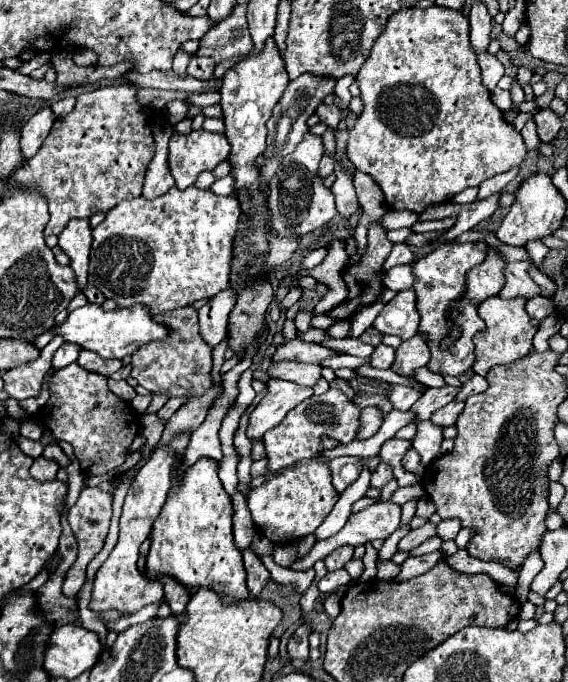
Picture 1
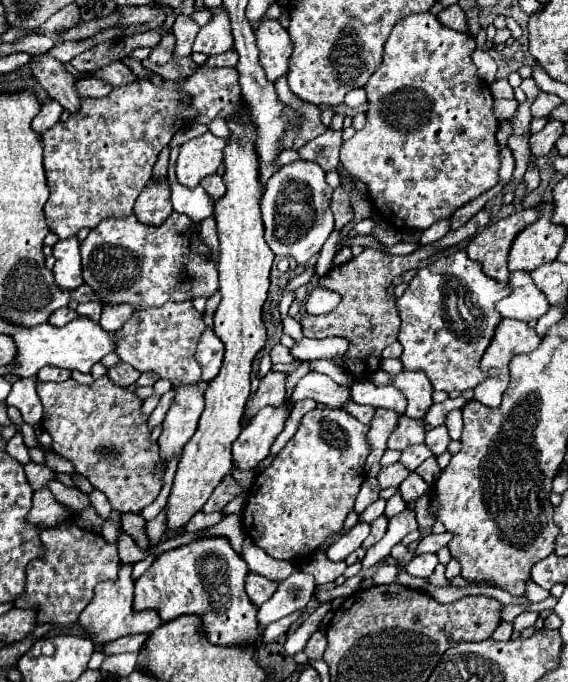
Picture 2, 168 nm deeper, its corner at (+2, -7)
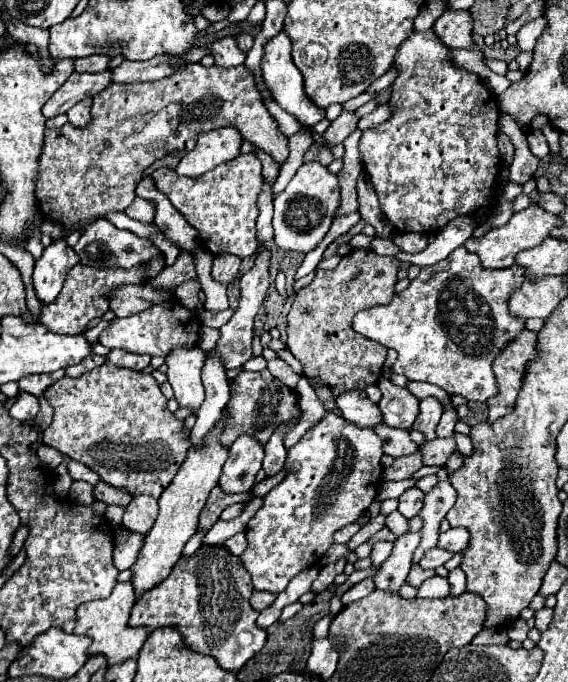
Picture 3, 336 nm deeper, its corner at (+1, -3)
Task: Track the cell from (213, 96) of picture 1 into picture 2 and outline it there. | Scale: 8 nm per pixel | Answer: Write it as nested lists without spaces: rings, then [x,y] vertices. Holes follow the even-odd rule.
[[[219,117],[209,123],[208,128],[208,130],[217,137],[228,139],[228,137],[231,135],[226,122]]]

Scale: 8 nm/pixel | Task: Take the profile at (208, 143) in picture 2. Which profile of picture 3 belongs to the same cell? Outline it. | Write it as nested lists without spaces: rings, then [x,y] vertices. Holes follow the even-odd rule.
[[[234,127],[204,131],[200,133],[196,147],[182,155],[176,173],[184,177],[204,175],[206,171],[234,159],[240,151],[240,145],[242,145],[242,135]]]

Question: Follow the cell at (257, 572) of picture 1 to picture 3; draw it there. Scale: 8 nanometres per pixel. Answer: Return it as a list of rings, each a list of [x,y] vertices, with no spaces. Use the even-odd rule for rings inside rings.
[[[254,591],[252,597],[250,597],[250,605],[252,605],[256,611],[262,611],[264,607],[272,605],[274,599],[276,599],[276,595],[270,593],[270,591]]]

